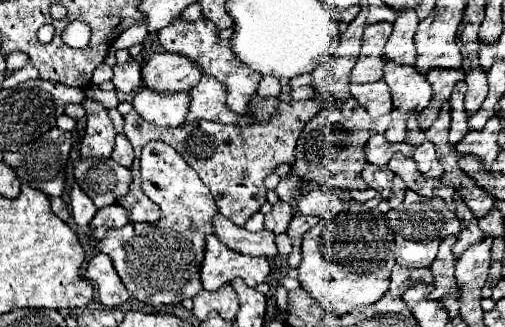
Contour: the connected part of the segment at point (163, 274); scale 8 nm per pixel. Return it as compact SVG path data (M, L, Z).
M162 141L148 143L142 149L140 165L142 189L160 205L162 219L154 225L128 223L120 229L110 229L96 247L112 259L116 273L134 299L148 305L176 305L202 289L200 261L204 257L204 239L213 233L212 217L218 209L208 187L174 147Z

